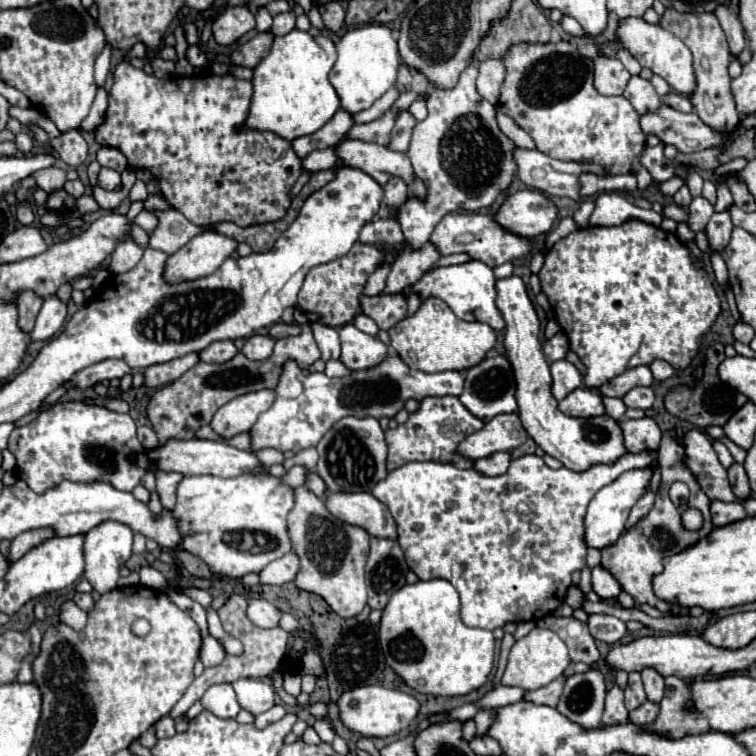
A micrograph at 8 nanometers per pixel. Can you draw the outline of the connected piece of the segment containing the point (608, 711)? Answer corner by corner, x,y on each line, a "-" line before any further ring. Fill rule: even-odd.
614,684
608,694
606,694
606,708
602,716
602,724
616,724
616,722
626,722
628,720
628,710
624,706
624,690

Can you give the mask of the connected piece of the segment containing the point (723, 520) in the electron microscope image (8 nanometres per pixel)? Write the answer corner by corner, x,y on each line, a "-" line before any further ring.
714,500
712,506
710,506
710,512
712,512
712,522
716,528
720,526
728,526
732,522
738,522
738,520
744,520
746,518
746,510
742,504
736,504
736,502
720,502
720,500

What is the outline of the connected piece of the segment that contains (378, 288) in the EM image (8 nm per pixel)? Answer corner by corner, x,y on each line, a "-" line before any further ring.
384,264
382,268
378,268
378,270
368,278
368,282
366,282
366,286
364,286
364,294
366,294
366,296
376,296
378,292
382,292
382,290
384,290
384,280
386,280
388,272
390,272
390,264

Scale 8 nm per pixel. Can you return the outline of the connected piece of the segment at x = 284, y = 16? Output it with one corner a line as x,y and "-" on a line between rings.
282,12
282,14
274,16
272,32
274,32
276,36
284,36
284,34
288,34
288,32
294,30
294,22
296,22
294,12

